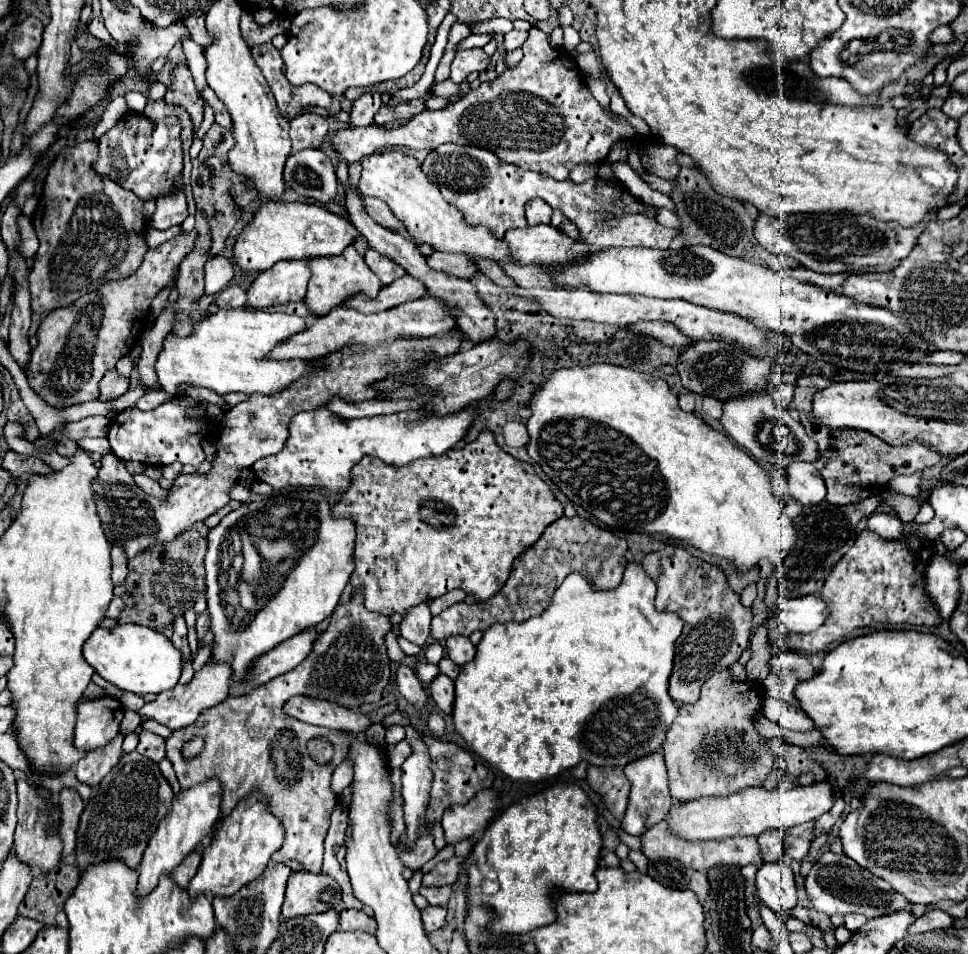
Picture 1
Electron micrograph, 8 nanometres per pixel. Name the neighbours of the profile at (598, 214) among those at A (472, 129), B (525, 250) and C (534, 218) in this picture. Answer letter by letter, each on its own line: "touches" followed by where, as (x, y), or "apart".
A: touches (501, 160)
B: touches (514, 227)
C: touches (535, 198)

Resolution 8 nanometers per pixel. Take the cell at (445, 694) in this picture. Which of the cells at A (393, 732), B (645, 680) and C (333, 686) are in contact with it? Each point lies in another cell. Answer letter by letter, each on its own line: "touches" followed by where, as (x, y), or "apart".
A: apart
B: touches (453, 698)
C: apart

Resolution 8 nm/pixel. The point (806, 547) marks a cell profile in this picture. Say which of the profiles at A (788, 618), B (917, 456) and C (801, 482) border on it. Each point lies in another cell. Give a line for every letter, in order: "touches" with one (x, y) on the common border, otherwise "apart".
A: touches (791, 597)
B: touches (843, 504)
C: touches (815, 505)

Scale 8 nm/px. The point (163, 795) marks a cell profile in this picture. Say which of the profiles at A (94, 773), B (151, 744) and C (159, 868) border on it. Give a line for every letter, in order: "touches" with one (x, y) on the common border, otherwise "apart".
A: touches (109, 770)
B: touches (145, 756)
C: touches (154, 831)

